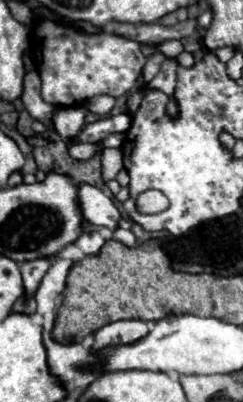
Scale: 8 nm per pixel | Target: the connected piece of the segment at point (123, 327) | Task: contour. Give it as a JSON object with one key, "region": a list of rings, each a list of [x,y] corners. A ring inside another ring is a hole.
{"region":[[[142,320],[110,322],[94,334],[92,350],[100,352],[100,348],[112,348],[112,344],[134,344],[146,334],[148,334],[148,326]]]}

